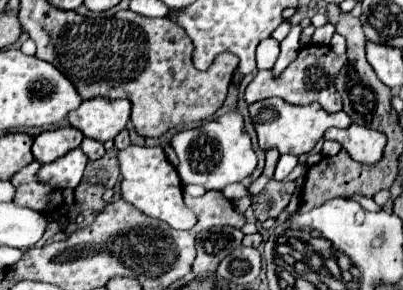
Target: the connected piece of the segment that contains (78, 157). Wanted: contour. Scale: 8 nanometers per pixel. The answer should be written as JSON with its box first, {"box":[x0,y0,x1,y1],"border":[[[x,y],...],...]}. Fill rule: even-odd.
{"box":[38,148,88,188],"border":[[[80,148],[68,152],[66,156],[44,164],[38,170],[38,182],[40,184],[48,184],[52,188],[76,188],[82,180],[82,172],[86,168],[88,158],[84,156],[84,152]]]}

